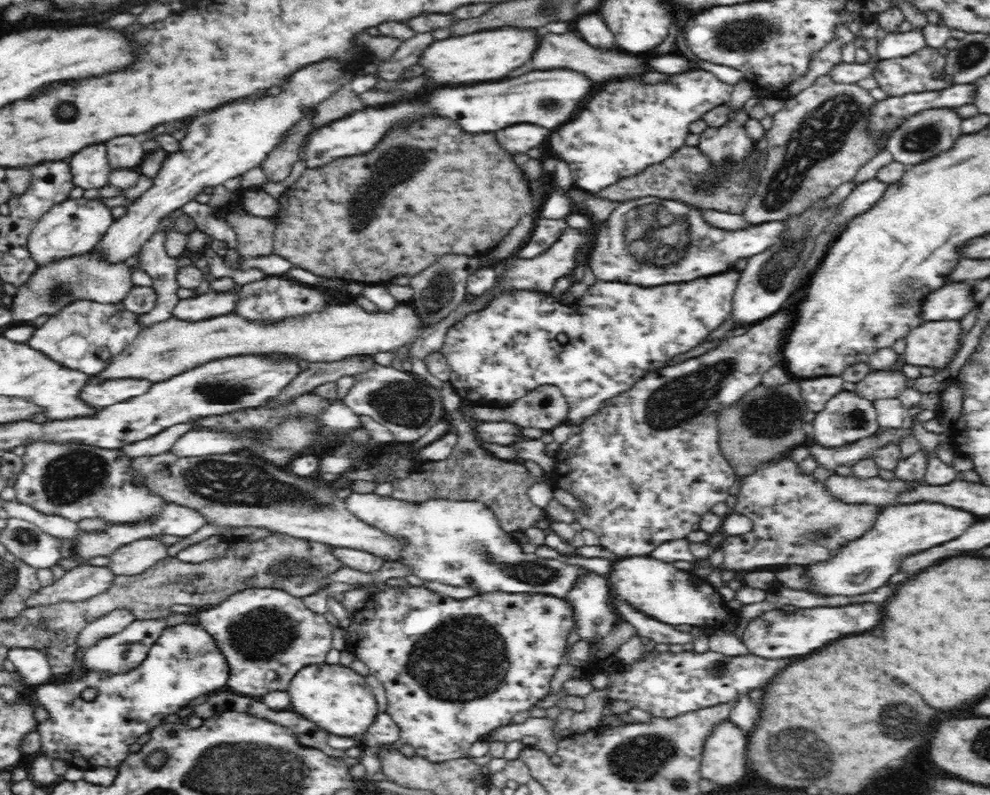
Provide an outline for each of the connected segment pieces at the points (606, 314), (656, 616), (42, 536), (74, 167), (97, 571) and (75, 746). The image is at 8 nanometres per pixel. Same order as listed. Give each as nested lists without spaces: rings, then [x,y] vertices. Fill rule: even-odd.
[[[732,270],[710,280],[666,284],[662,288],[594,282],[572,306],[564,306],[540,292],[510,292],[508,296],[494,300],[494,304],[489,304],[490,308],[472,312],[450,327],[440,353],[452,368],[450,382],[456,394],[473,406],[504,410],[526,396],[528,390],[542,384],[554,384],[560,386],[568,402],[566,424],[581,426],[588,418],[598,416],[652,370],[672,364],[672,360],[688,354],[710,338],[726,318],[733,316],[733,294],[739,278],[740,273]],[[560,334],[564,334],[568,342],[561,344],[558,341]]]
[[[650,555],[619,558],[613,563],[607,577],[611,590],[619,600],[659,623],[669,624],[671,627],[690,624],[704,628],[718,627],[727,619],[728,612],[722,606],[722,598],[704,578],[698,578],[694,574],[690,576],[690,572],[682,572],[672,564],[664,564]]]
[[[10,519],[1,542],[16,558],[34,568],[50,568],[67,558],[64,541],[46,534],[28,520]]]
[[[94,144],[86,147],[82,152],[74,153],[68,162],[70,177],[72,177],[73,188],[92,190],[102,188],[109,183],[109,174],[112,168],[106,160],[107,148],[105,144]]]
[[[81,564],[66,572],[52,586],[42,587],[40,594],[30,596],[29,607],[61,600],[86,600],[104,592],[114,577],[107,567]]]
[[[184,623],[169,626],[162,632],[162,636],[146,654],[144,660],[132,668],[115,673],[99,668],[86,668],[82,678],[62,684],[48,683],[36,688],[36,698],[47,714],[37,730],[42,735],[42,754],[50,762],[62,760],[82,770],[94,770],[94,768],[118,770],[130,754],[133,754],[130,748],[144,734],[150,734],[170,716],[182,712],[198,696],[204,696],[212,690],[226,686],[226,680],[228,680],[228,666],[218,648],[214,646],[212,638],[202,628]],[[88,687],[98,688],[98,695],[90,701],[82,698],[82,692]]]

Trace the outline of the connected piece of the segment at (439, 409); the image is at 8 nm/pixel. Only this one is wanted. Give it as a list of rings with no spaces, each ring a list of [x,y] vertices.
[[[374,366],[370,372],[354,376],[356,382],[348,390],[342,402],[354,413],[370,416],[384,424],[395,436],[397,444],[409,444],[420,440],[430,432],[448,413],[442,405],[442,395],[427,382],[418,381],[408,371],[400,371],[391,366]]]

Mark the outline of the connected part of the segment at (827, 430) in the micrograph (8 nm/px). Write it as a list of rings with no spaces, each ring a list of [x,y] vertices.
[[[850,391],[842,392],[842,394],[832,398],[822,412],[816,413],[812,425],[814,427],[813,444],[831,451],[849,447],[850,444],[856,444],[858,440],[874,436],[880,430],[874,403],[862,400],[854,392]]]

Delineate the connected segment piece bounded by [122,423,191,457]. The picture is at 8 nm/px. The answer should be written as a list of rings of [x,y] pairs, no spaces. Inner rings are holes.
[[[189,423],[176,424],[176,426],[170,426],[170,428],[162,431],[162,434],[156,434],[148,440],[140,440],[136,444],[130,444],[130,446],[122,448],[122,451],[137,457],[172,453],[175,442],[178,442],[178,439],[190,430],[191,425]]]

